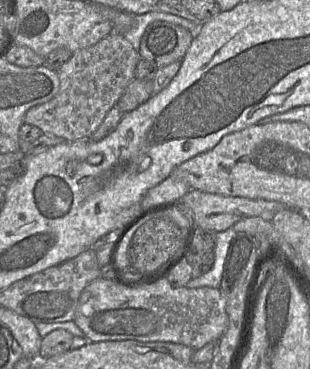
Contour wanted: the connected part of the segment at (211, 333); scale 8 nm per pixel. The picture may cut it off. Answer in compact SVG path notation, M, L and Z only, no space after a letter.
M108 266L82 291L73 321L92 342L136 340L172 342L194 350L217 342L227 327L225 301L219 288L173 287L167 278L136 288L117 283Z

